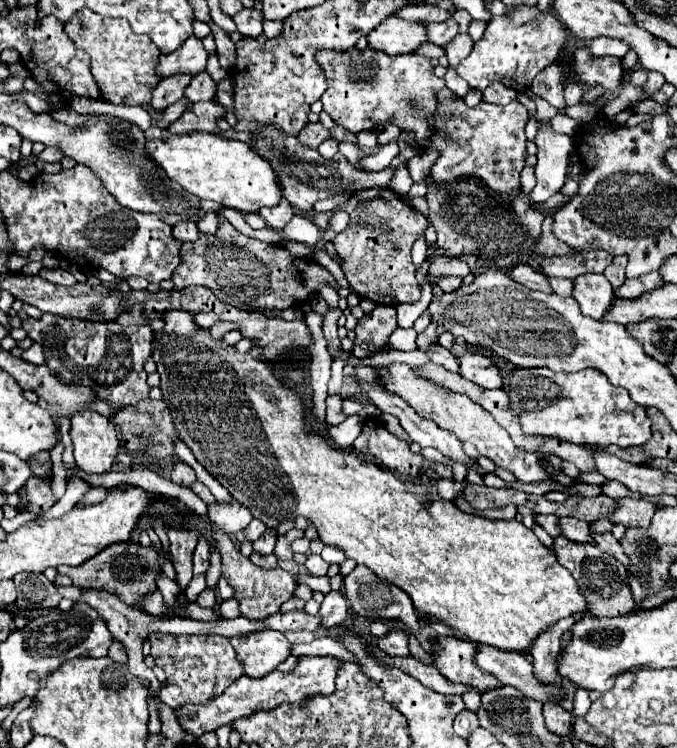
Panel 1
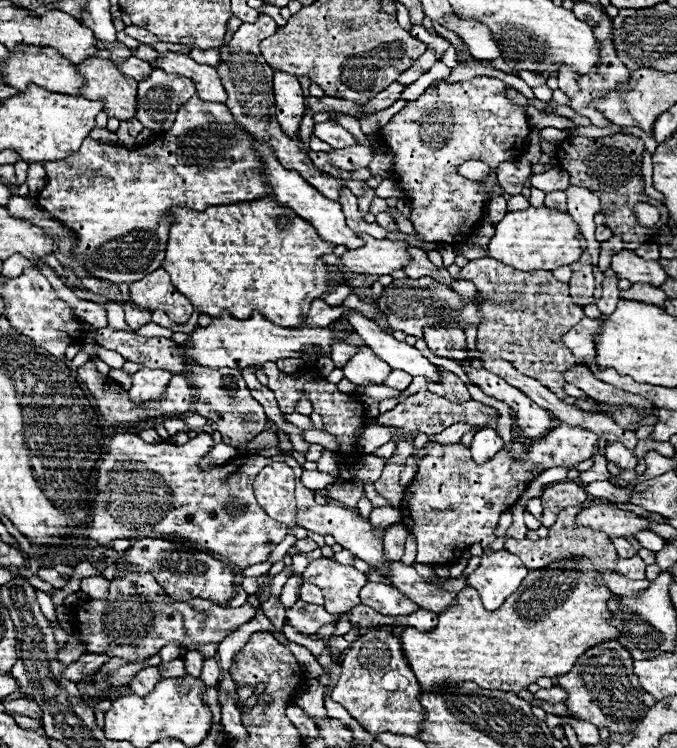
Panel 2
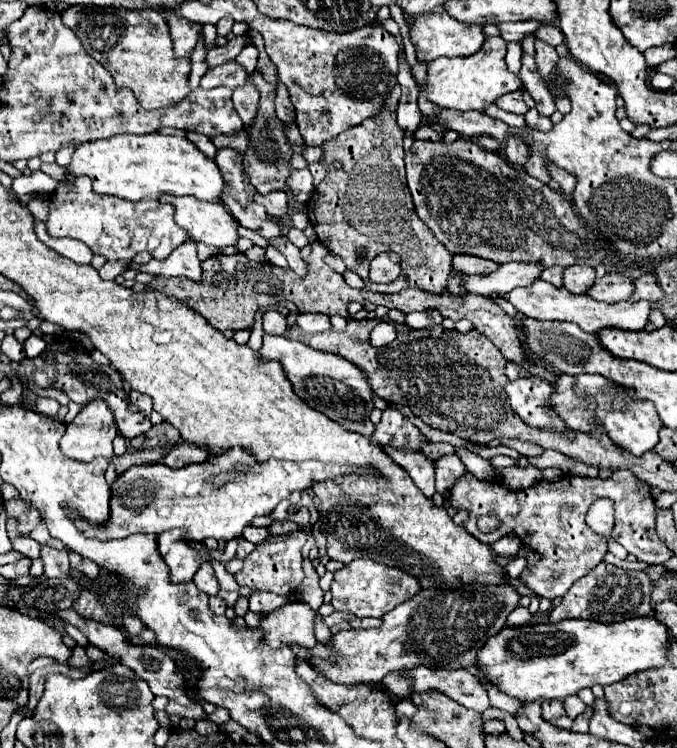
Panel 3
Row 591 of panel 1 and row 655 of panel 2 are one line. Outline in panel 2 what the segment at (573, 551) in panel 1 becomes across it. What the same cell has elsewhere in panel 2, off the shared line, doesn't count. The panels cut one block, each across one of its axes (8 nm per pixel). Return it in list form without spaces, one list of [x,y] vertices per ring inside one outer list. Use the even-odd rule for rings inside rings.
[[[606,640],[604,644],[588,648],[568,674],[556,676],[558,686],[568,692],[568,710],[578,720],[592,722],[598,728],[606,726],[612,732],[628,732],[628,728],[634,728],[658,700],[640,688],[640,682],[632,672],[632,662],[630,652],[616,640]]]

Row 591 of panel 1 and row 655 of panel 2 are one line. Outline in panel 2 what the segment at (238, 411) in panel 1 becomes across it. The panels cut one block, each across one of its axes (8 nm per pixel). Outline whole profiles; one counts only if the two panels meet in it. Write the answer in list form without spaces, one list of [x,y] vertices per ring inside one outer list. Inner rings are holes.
[[[586,558],[552,564],[548,568],[540,568],[540,572],[528,572],[528,576],[522,580],[522,586],[508,596],[508,600],[496,612],[484,610],[480,604],[480,594],[472,588],[464,588],[456,594],[454,604],[438,616],[438,626],[434,630],[420,632],[416,628],[404,628],[398,638],[406,662],[410,664],[422,692],[432,692],[432,688],[446,682],[466,680],[472,680],[486,690],[520,692],[542,676],[554,678],[570,672],[576,658],[588,648],[604,640],[614,640],[620,634],[620,630],[608,622],[610,612],[606,608],[606,600],[614,594],[606,586],[594,584],[594,572],[594,564]]]

